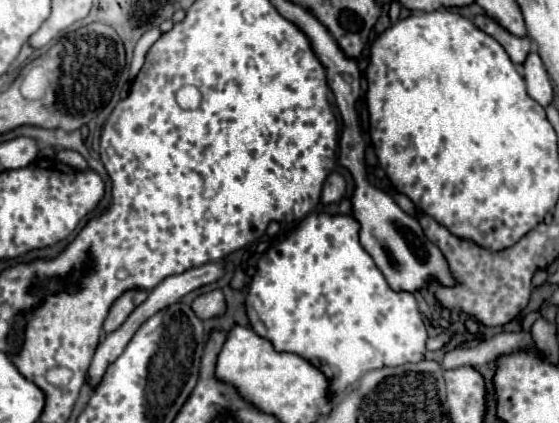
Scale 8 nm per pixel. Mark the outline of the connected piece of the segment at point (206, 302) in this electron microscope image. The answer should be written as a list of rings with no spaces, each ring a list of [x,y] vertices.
[[[214,289],[210,293],[202,293],[192,301],[192,311],[200,317],[200,319],[212,319],[212,317],[220,317],[226,311],[226,301],[220,289]]]

